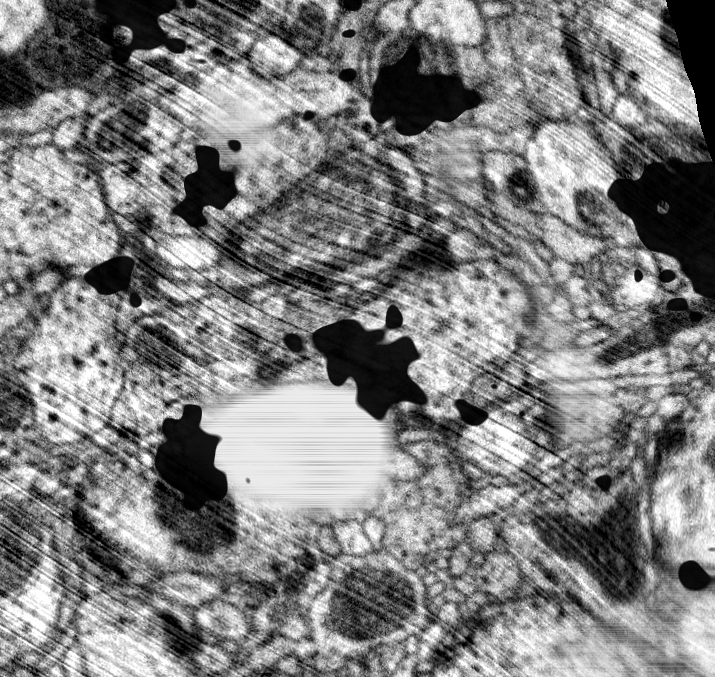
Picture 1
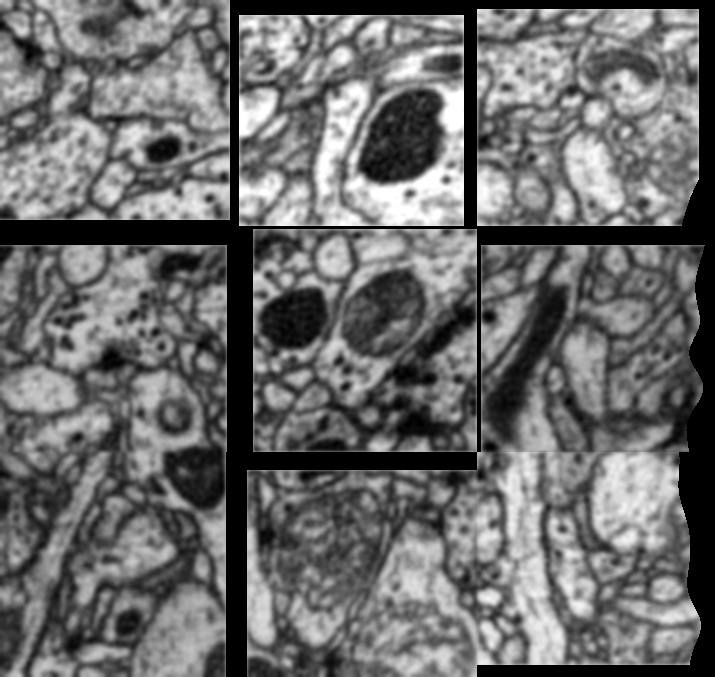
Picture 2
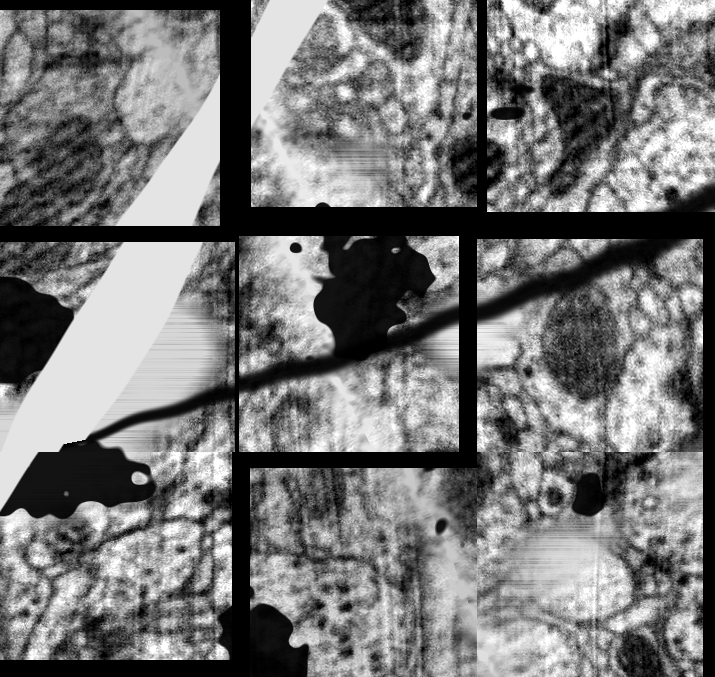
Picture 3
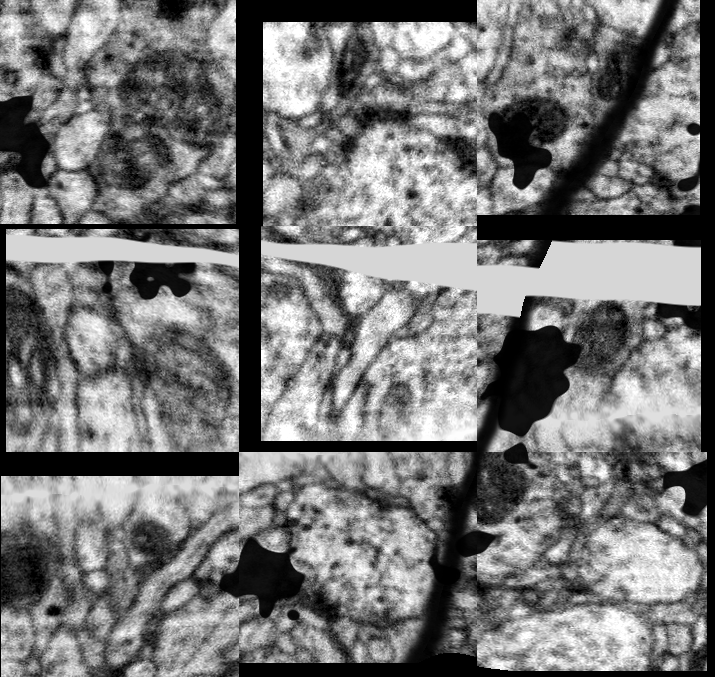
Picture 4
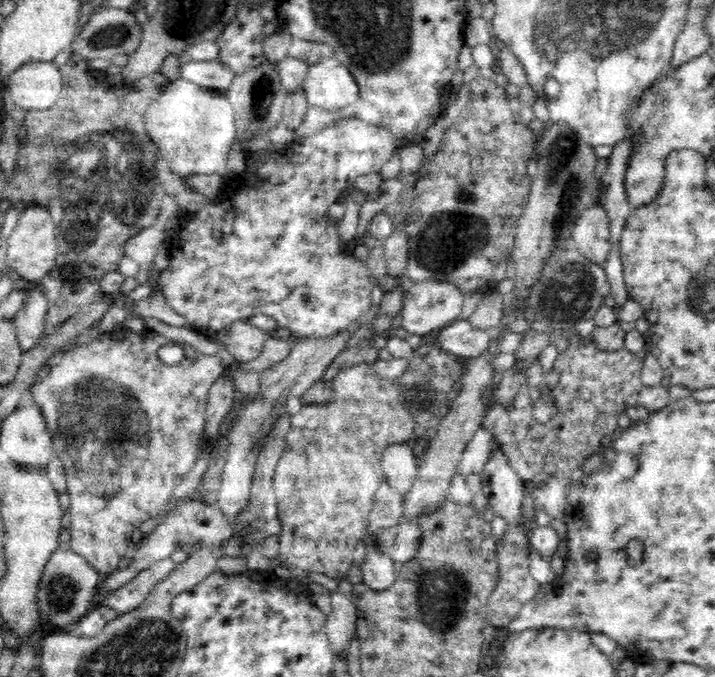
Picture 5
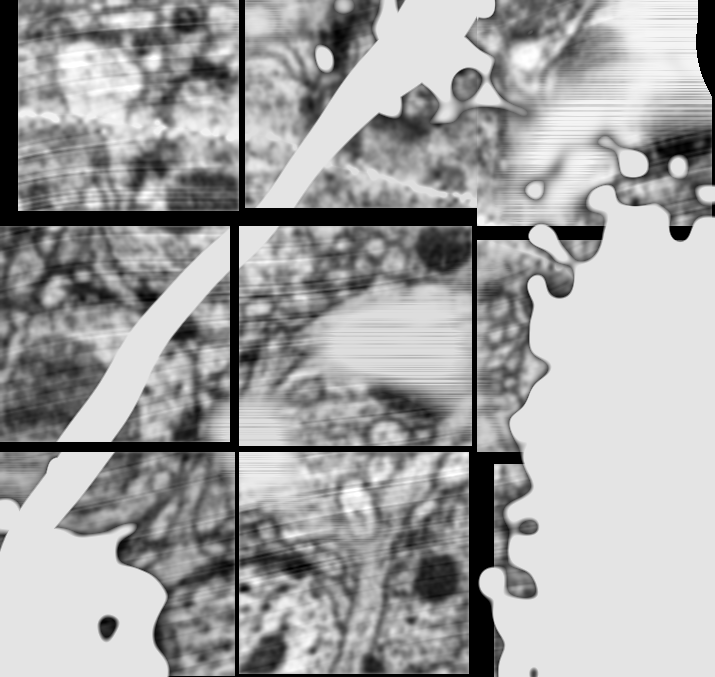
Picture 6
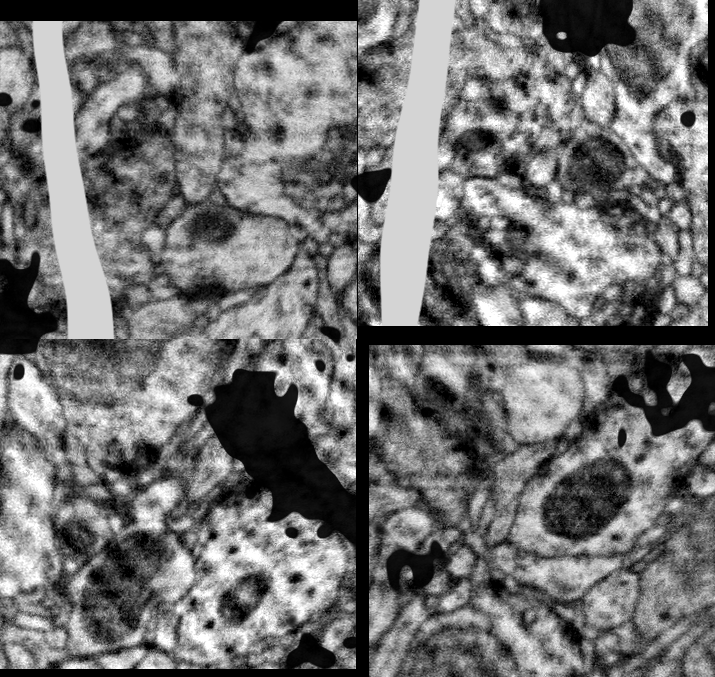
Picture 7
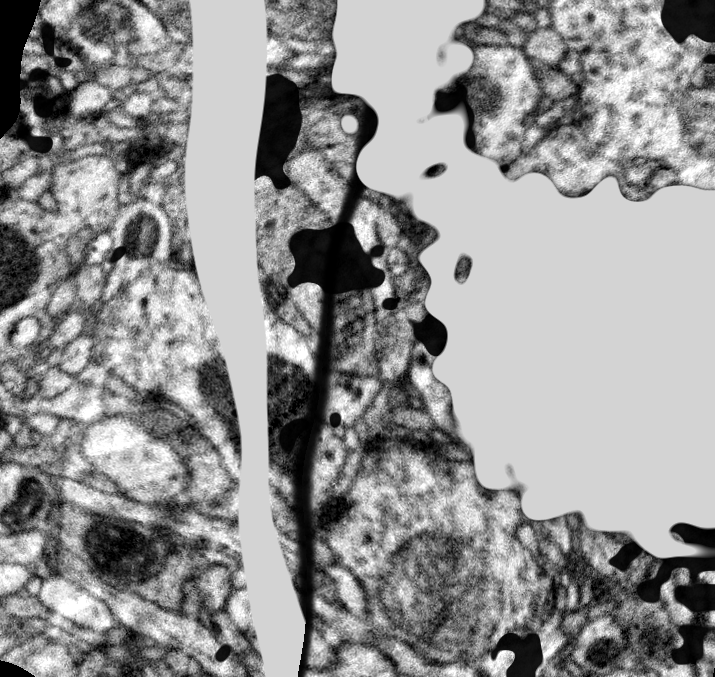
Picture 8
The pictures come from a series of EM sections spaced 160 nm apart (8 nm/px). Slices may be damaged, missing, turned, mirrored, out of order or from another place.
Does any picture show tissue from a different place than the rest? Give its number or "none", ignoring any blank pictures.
2

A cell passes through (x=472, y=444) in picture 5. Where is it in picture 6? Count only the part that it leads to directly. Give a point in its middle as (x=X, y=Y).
(x=461, y=463)

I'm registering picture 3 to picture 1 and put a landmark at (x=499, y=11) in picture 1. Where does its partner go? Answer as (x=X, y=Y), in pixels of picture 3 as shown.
(x=10, y=131)

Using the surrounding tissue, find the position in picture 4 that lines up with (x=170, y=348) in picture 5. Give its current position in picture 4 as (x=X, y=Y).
(x=283, y=276)

